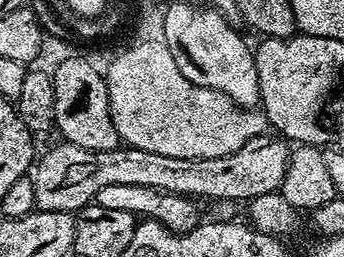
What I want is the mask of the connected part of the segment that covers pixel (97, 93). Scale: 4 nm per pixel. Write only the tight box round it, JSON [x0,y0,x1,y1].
[52,54,120,151]

